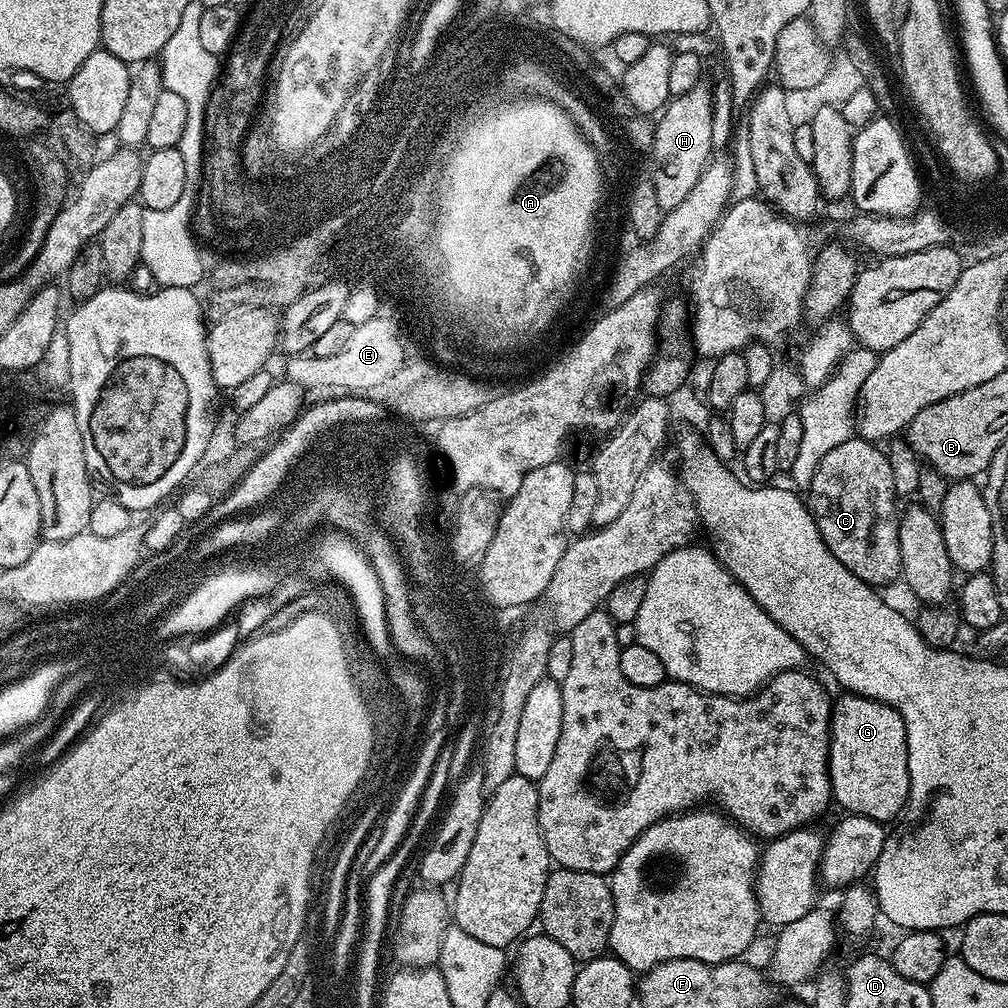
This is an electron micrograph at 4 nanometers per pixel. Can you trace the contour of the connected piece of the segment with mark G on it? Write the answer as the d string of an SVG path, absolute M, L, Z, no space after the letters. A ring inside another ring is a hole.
M855 694L841 695L841 700L837 699L832 705L832 729L830 730L830 742L828 743L828 773L832 783L832 798L838 805L844 807L845 813L853 816L865 816L874 818L881 822L889 822L903 813L908 802L908 791L910 790L910 770L908 769L908 747L906 746L906 726L902 722L902 714L898 714L896 708L890 707L889 704L883 704L877 700L871 700L865 696Z

